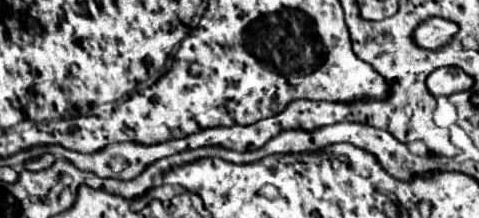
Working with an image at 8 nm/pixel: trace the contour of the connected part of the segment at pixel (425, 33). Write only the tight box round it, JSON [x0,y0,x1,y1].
[413,18,459,50]

